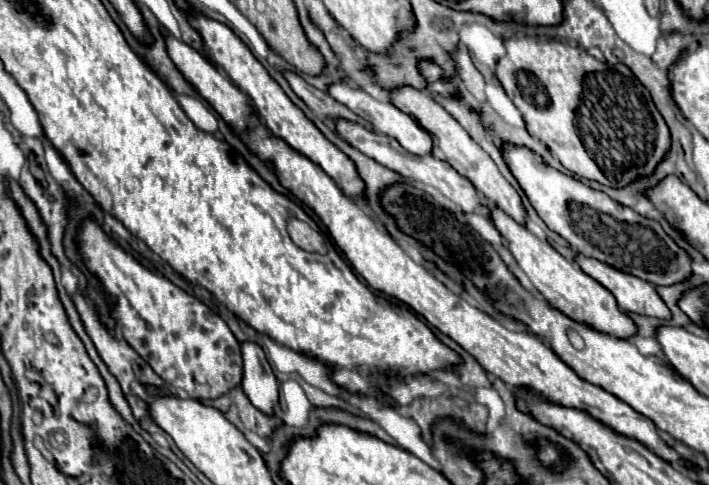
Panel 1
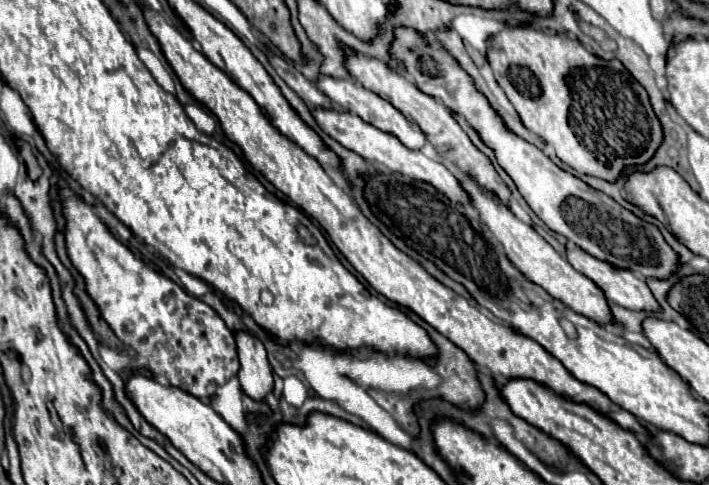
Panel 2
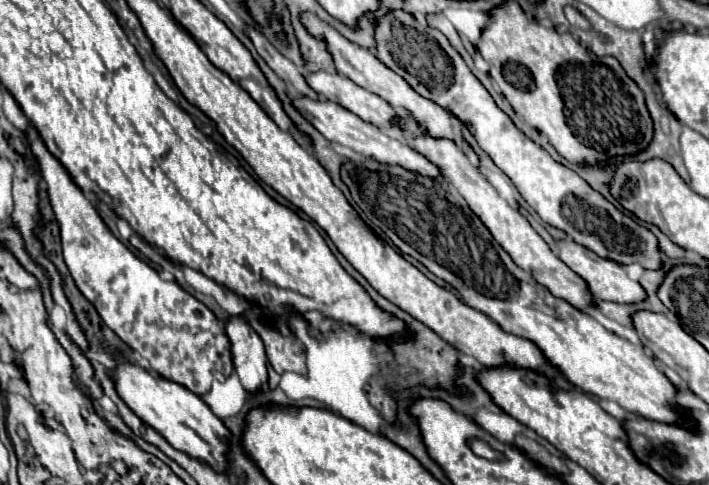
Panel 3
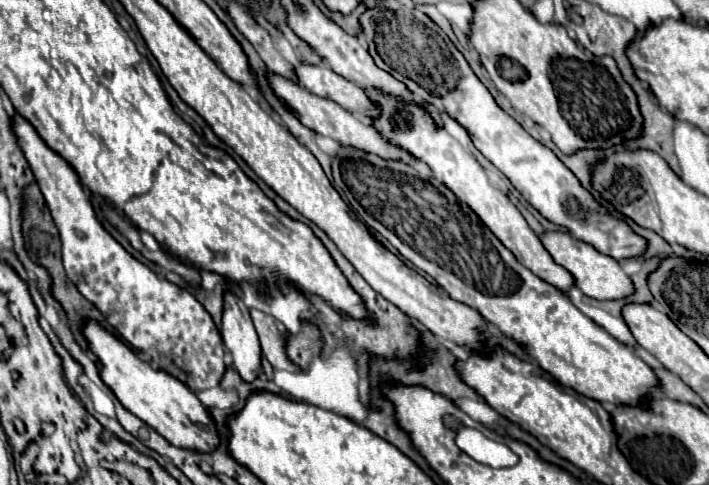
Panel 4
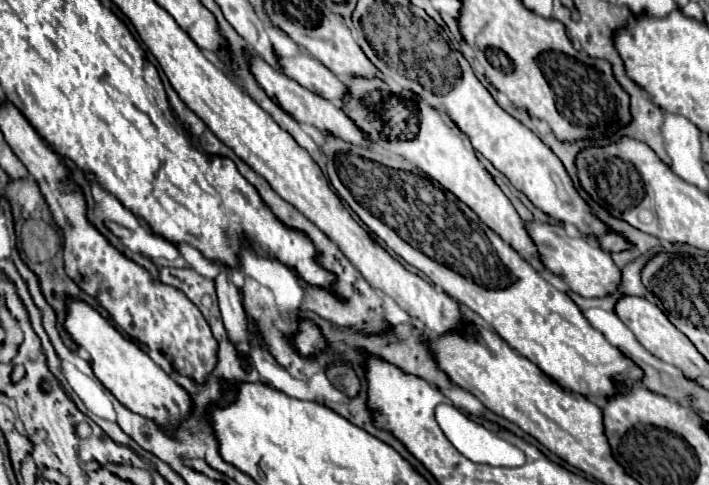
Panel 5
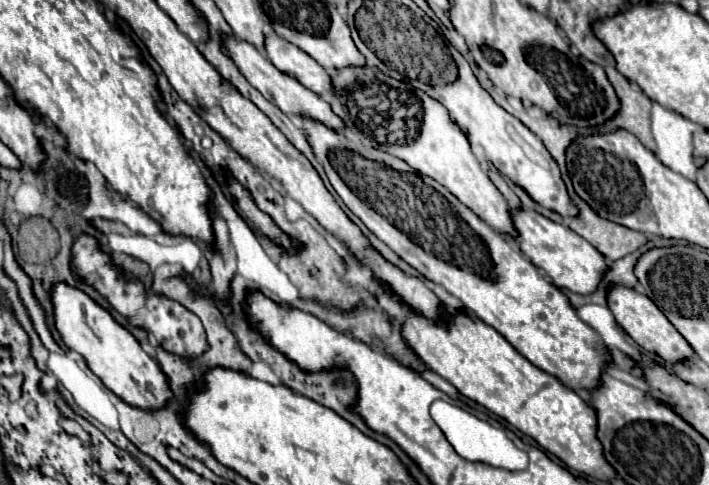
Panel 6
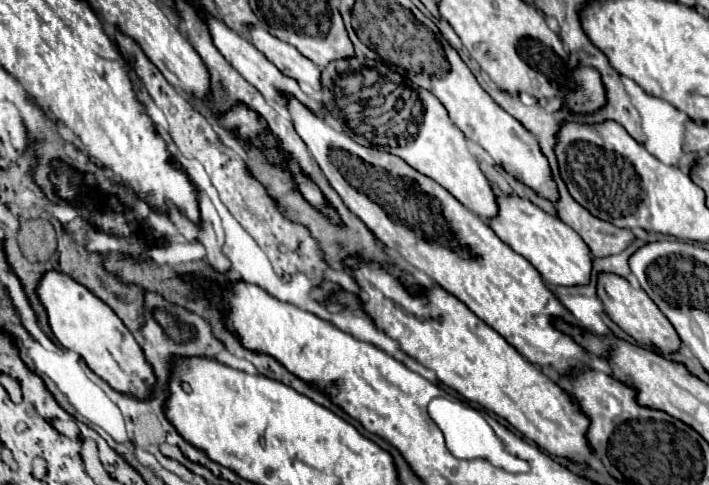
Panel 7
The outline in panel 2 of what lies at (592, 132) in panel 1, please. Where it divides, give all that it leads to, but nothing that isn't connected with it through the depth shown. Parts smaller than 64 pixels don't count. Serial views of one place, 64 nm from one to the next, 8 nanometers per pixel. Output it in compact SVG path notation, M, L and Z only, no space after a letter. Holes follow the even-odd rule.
M526 24L504 26L492 36L492 48L486 58L494 70L496 82L516 108L524 126L534 130L544 142L552 144L556 156L580 174L614 182L624 166L648 162L662 142L662 128L648 102L646 90L618 60L602 60L574 38L538 32Z

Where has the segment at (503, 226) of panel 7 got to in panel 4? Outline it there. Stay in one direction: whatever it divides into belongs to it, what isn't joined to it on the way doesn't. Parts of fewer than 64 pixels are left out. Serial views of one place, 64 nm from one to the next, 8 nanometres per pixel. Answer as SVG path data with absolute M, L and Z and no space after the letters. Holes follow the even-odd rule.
M544 230L540 234L540 242L544 244L544 248L550 252L552 260L560 266L564 266L572 278L574 278L574 286L596 300L616 300L616 298L626 298L628 294L634 292L632 280L624 274L624 270L620 268L620 264L616 260L612 260L612 256L604 256L600 252L596 252L596 248L592 248L590 244L584 244L582 240L576 240L574 236L570 236L568 232L548 232Z

